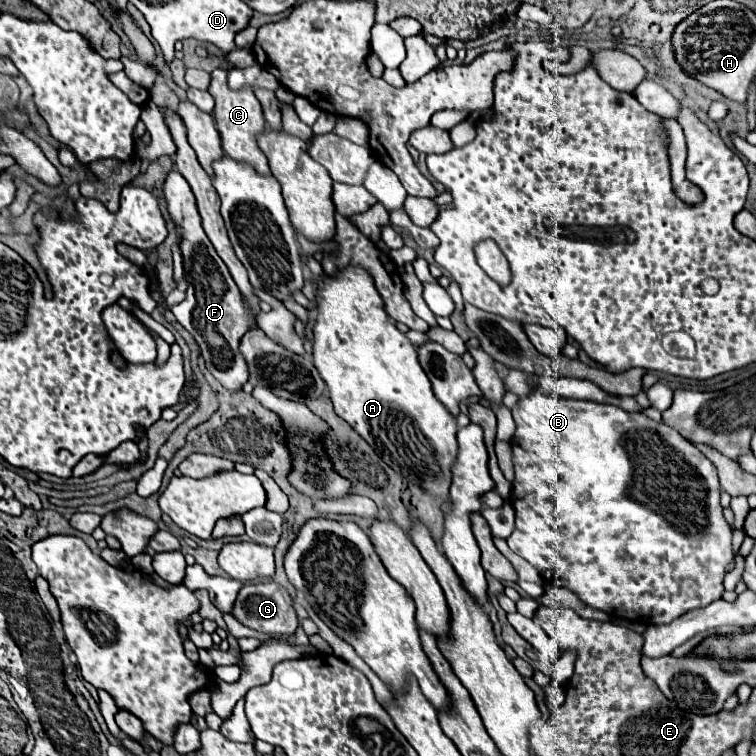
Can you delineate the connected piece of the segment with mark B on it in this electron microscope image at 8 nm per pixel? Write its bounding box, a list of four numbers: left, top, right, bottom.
[507,387,733,625]

